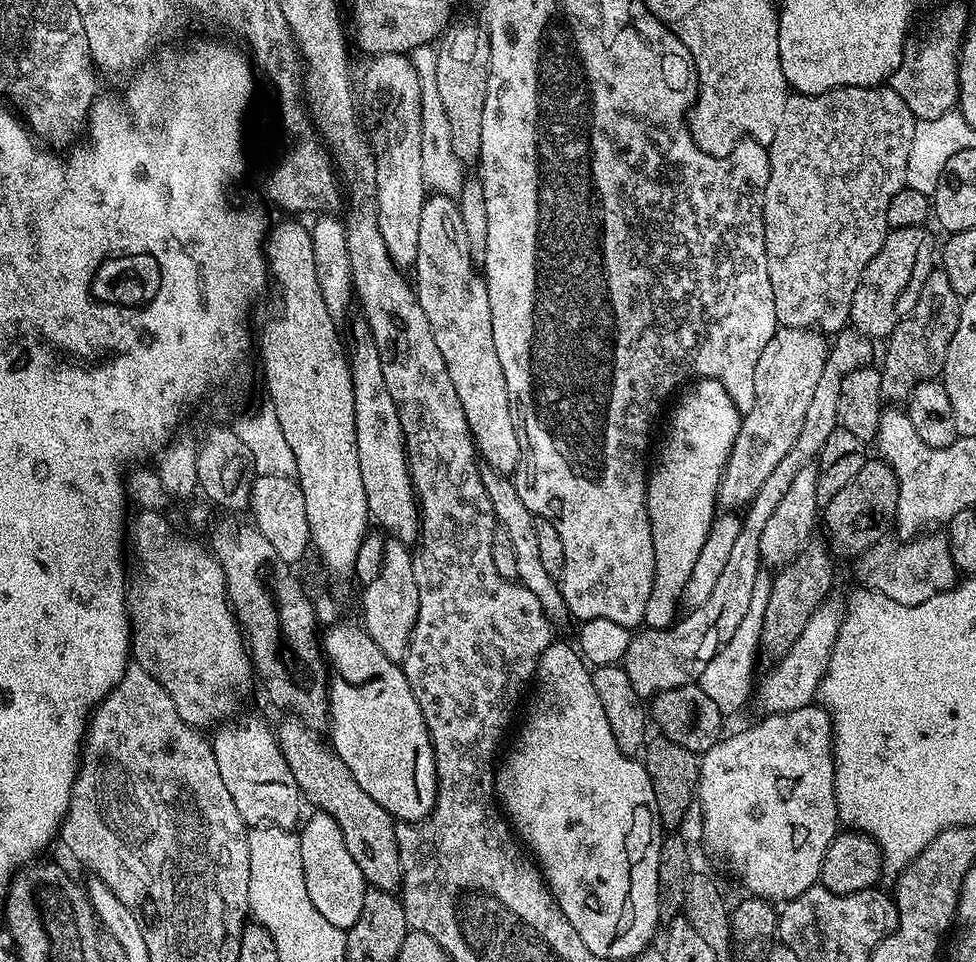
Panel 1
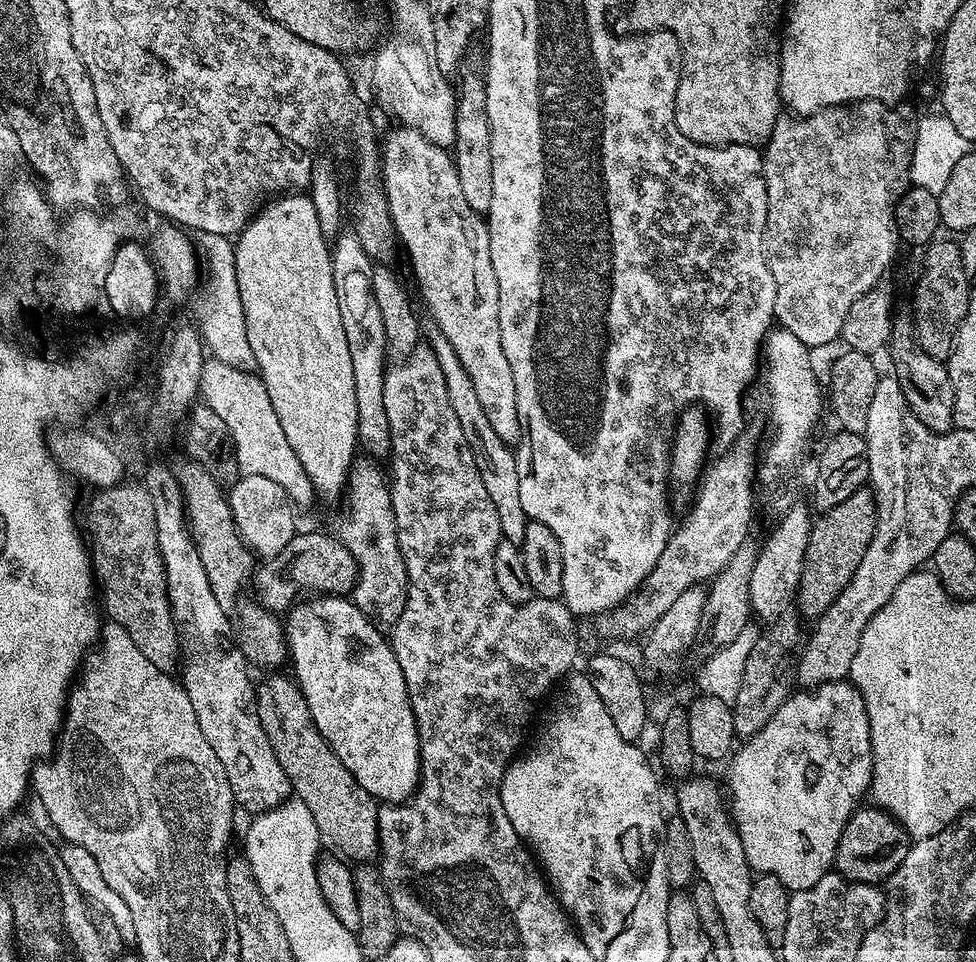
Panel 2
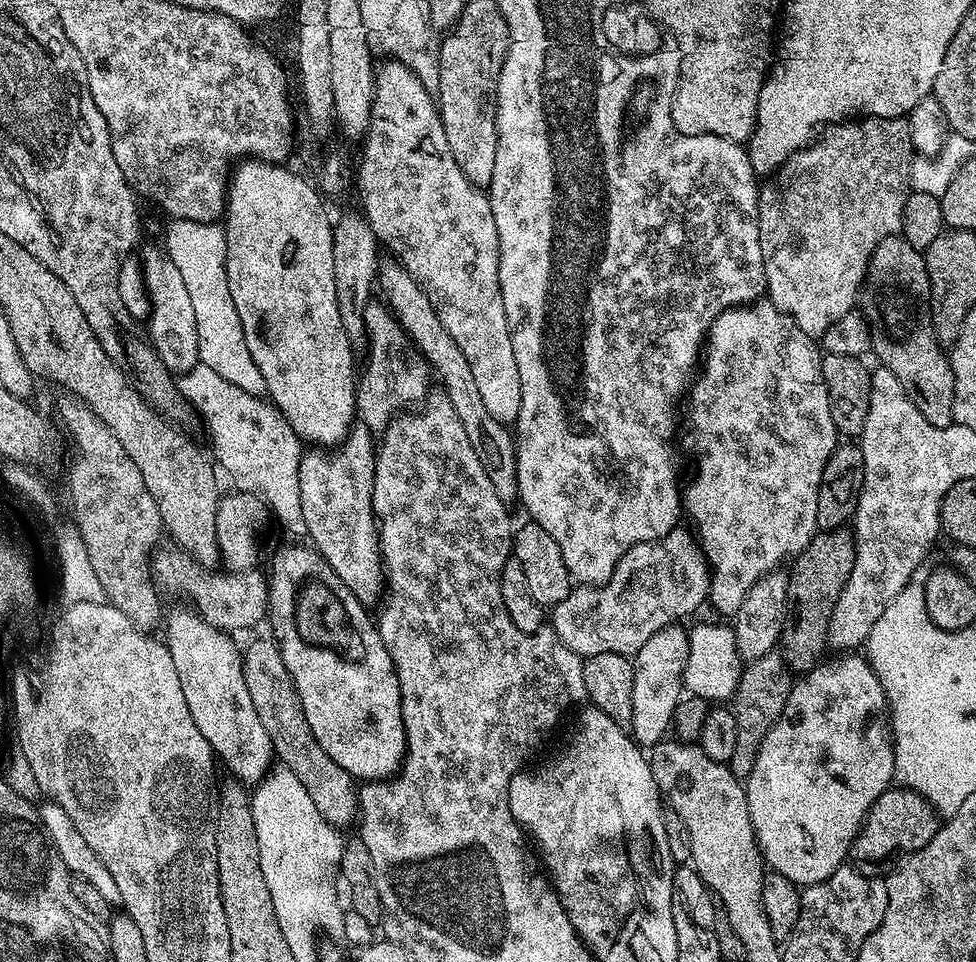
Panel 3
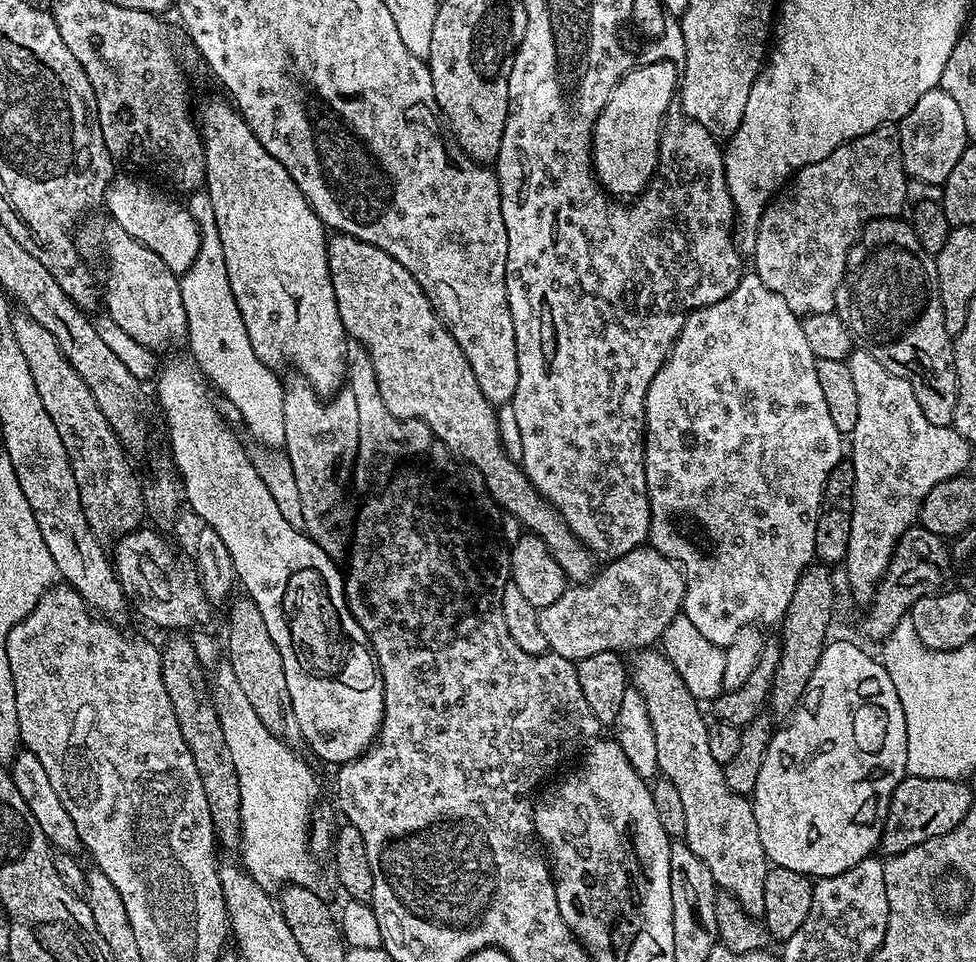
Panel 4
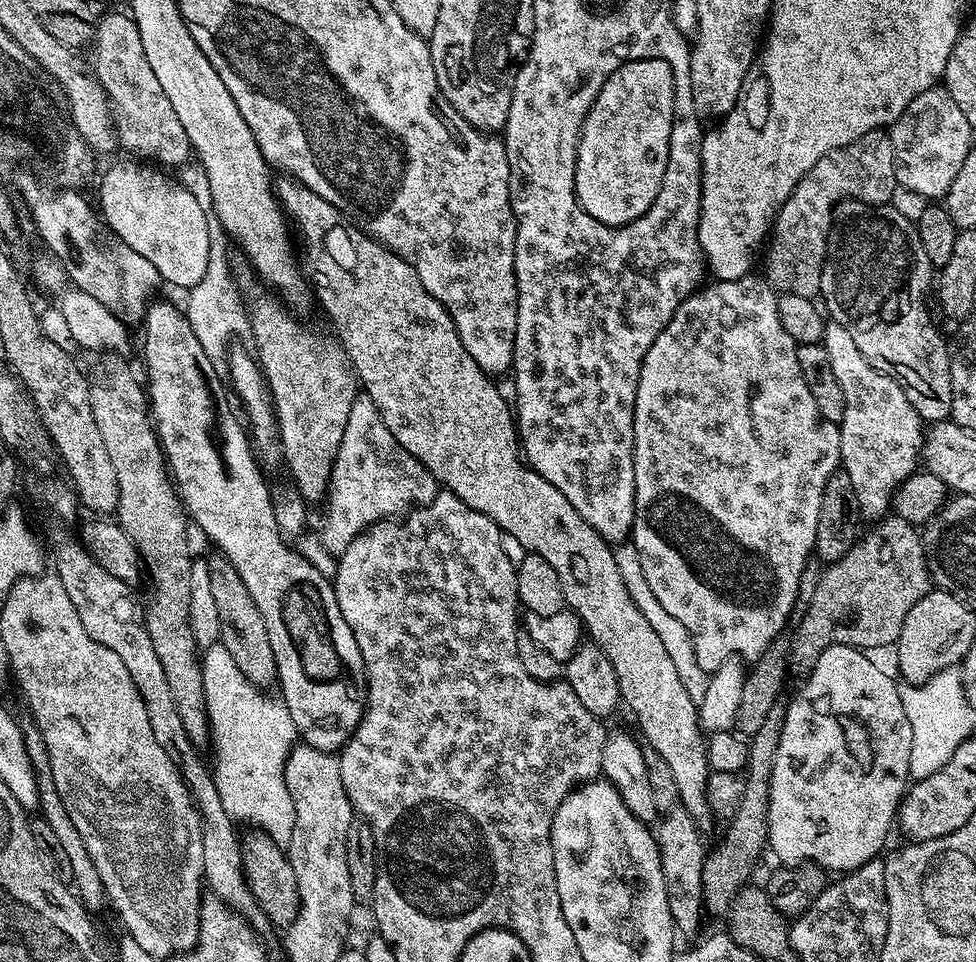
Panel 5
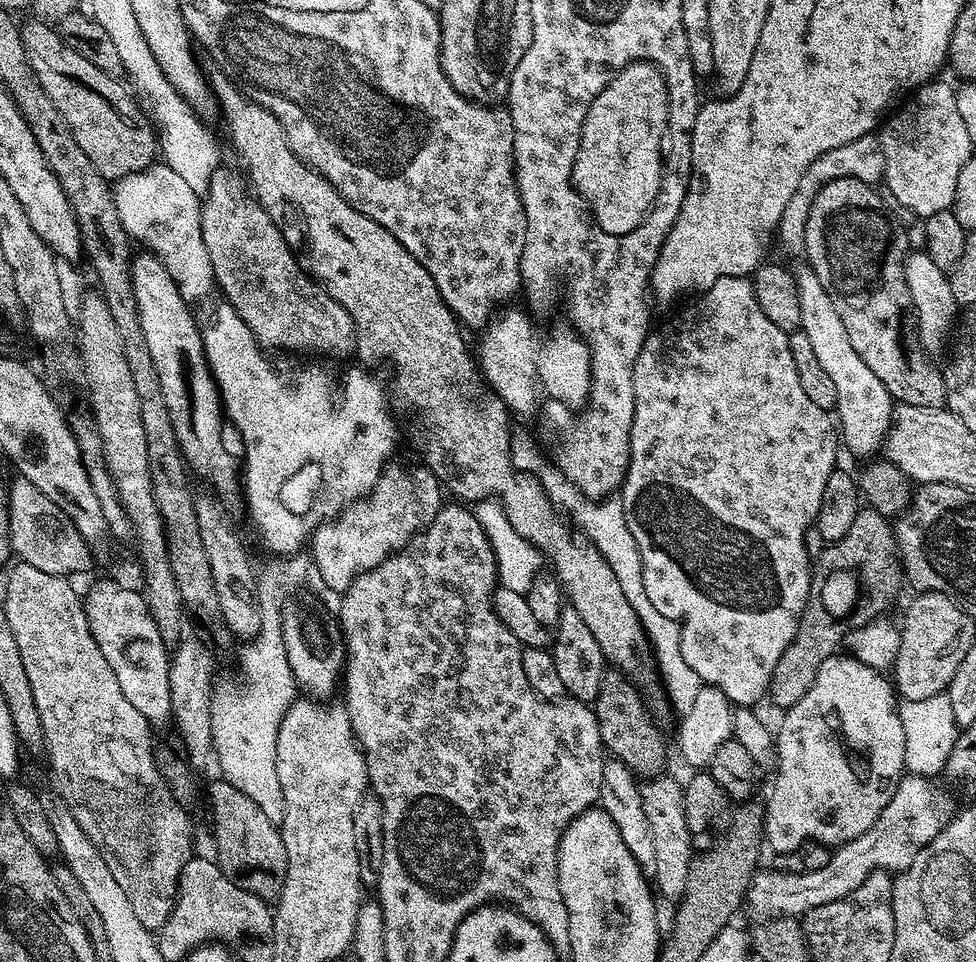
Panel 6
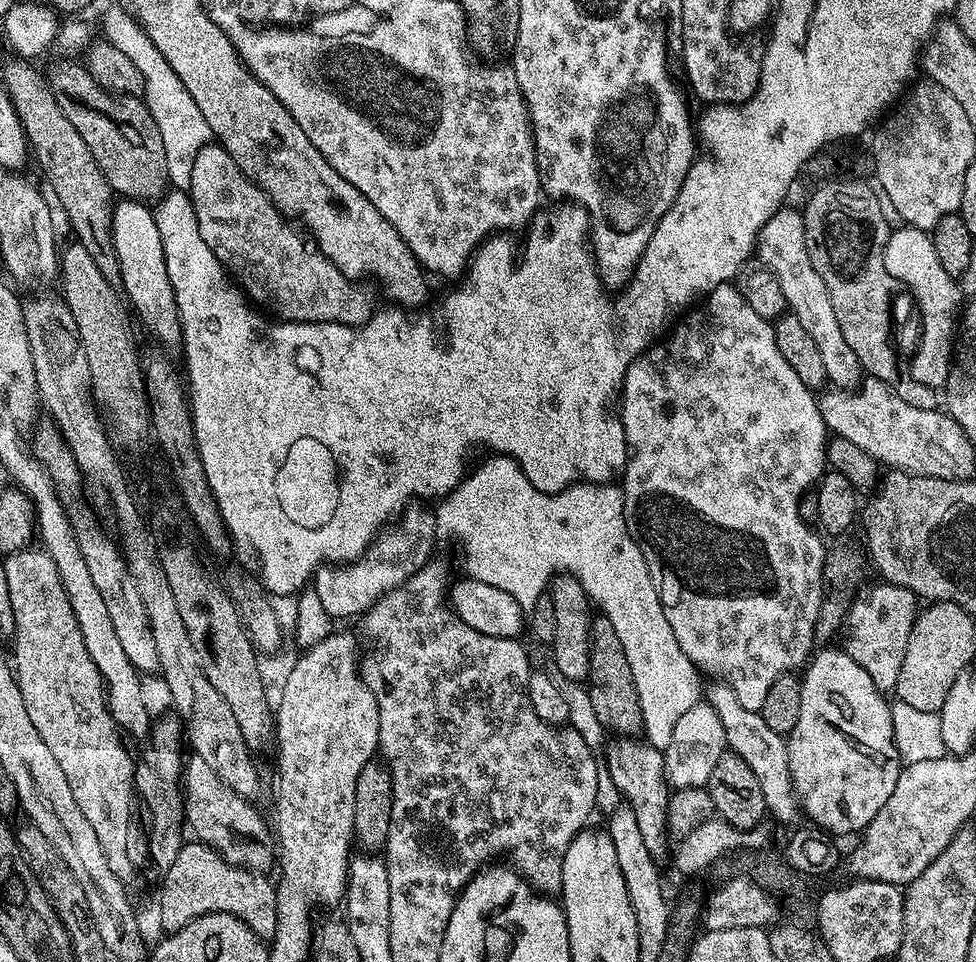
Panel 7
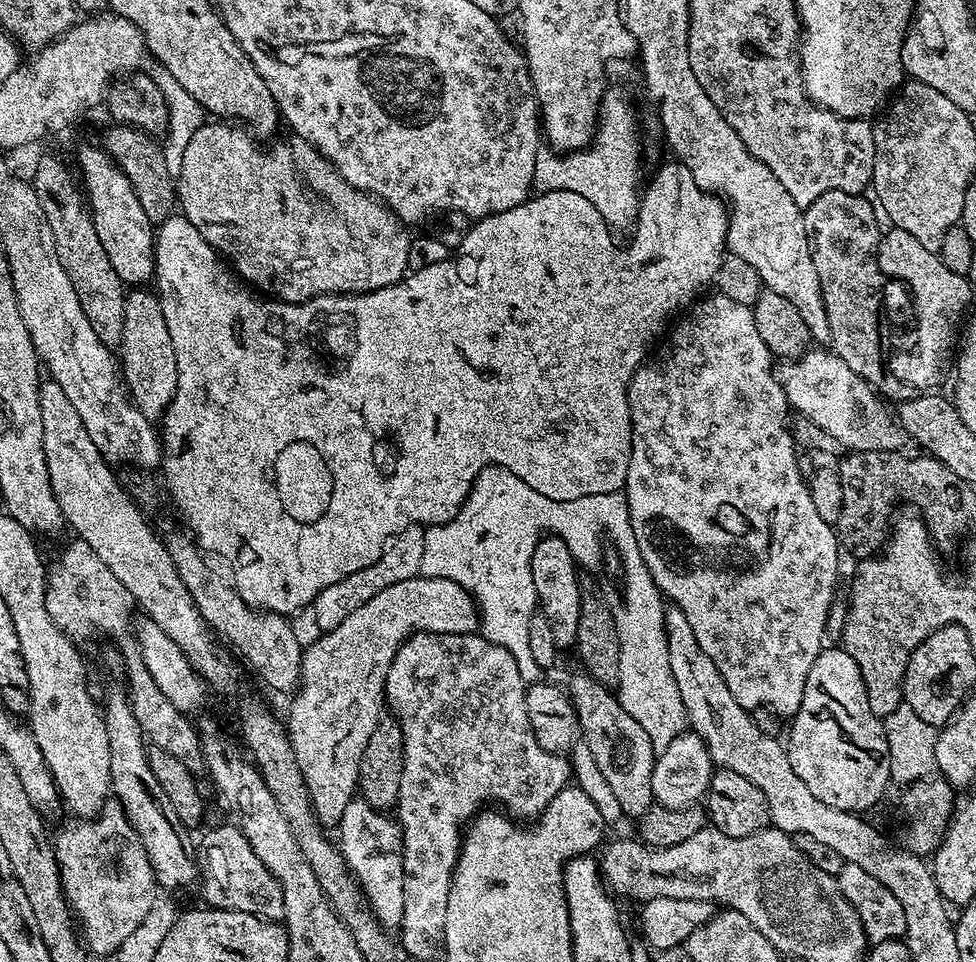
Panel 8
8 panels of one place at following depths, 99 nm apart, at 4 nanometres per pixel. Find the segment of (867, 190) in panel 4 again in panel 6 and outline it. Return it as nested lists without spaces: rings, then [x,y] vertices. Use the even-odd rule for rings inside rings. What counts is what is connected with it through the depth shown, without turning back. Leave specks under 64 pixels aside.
[[[869,134],[862,138],[854,138],[854,142],[846,142],[846,146],[838,146],[834,150],[826,150],[802,174],[802,182],[798,182],[798,190],[790,198],[786,210],[782,210],[782,218],[778,229],[778,244],[789,248],[797,254],[804,251],[804,231],[806,230],[806,218],[812,209],[814,198],[822,186],[834,182],[838,178],[858,178],[858,182],[866,182],[873,186],[879,185],[884,179],[884,167],[886,158],[882,158],[882,146],[880,137],[876,134]]]

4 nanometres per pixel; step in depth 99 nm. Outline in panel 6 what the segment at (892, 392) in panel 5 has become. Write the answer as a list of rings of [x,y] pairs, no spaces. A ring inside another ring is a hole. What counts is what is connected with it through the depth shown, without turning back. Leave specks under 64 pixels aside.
[[[807,266],[795,269],[796,293],[798,294],[798,310],[800,311],[799,331],[810,338],[810,343],[818,353],[818,363],[827,376],[834,381],[834,390],[838,390],[838,402],[834,412],[838,417],[838,432],[842,444],[856,456],[875,457],[876,451],[886,444],[888,431],[894,419],[894,401],[892,395],[882,386],[882,378],[858,358],[854,346],[850,346],[850,337],[846,335],[846,326],[842,326],[842,318],[838,318],[838,310],[834,310],[834,302],[830,302],[830,294],[822,290],[822,282],[818,282],[818,274]]]

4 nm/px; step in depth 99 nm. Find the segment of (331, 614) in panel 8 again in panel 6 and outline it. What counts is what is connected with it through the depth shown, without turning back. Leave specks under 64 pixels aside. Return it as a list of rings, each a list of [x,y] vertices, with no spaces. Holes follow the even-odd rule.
[[[395,464],[385,468],[367,496],[351,501],[336,517],[312,531],[310,560],[322,574],[325,589],[344,593],[355,576],[368,572],[387,556],[407,548],[440,513],[442,485],[436,475],[423,466],[407,468],[404,464]]]

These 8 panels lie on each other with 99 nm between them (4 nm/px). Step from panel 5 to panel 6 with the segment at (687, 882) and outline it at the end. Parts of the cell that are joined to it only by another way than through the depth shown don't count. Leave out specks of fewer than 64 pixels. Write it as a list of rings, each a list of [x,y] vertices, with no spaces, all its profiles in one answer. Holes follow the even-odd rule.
[[[661,774],[645,779],[640,784],[642,810],[646,810],[646,822],[650,822],[650,835],[654,842],[654,886],[659,895],[671,902],[678,902],[686,890],[686,878],[694,859],[692,840],[694,833],[686,826],[686,806],[684,805],[684,784],[669,774]]]

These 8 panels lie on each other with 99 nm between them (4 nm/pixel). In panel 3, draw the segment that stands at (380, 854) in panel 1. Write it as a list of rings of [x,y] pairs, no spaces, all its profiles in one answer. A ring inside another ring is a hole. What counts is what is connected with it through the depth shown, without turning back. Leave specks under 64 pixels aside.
[[[275,639],[250,641],[248,649],[246,647],[243,649],[242,659],[244,662],[242,674],[246,682],[246,690],[250,690],[250,702],[254,702],[254,711],[258,713],[262,726],[266,726],[266,734],[270,734],[275,759],[283,767],[291,770],[294,778],[298,778],[298,782],[302,782],[302,786],[306,786],[306,794],[310,794],[314,806],[318,806],[318,814],[322,814],[322,818],[326,818],[326,822],[337,826],[348,824],[351,820],[353,823],[358,816],[357,781],[349,772],[342,770],[342,766],[338,766],[338,762],[334,762],[334,758],[330,758],[330,754],[326,754],[326,750],[322,750],[322,746],[318,746],[318,738],[314,738],[314,734],[306,722],[306,714],[302,710],[302,702],[298,698],[298,690],[290,678],[290,670],[286,670],[286,662],[282,662],[282,654]]]

